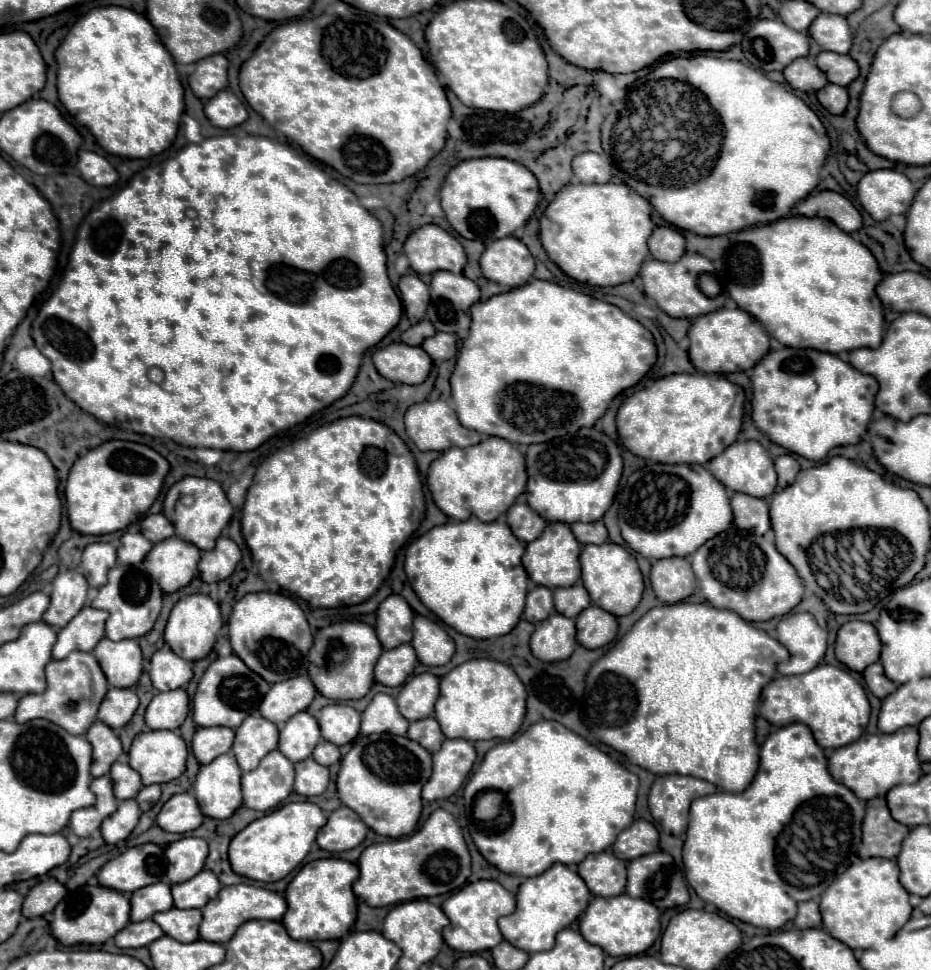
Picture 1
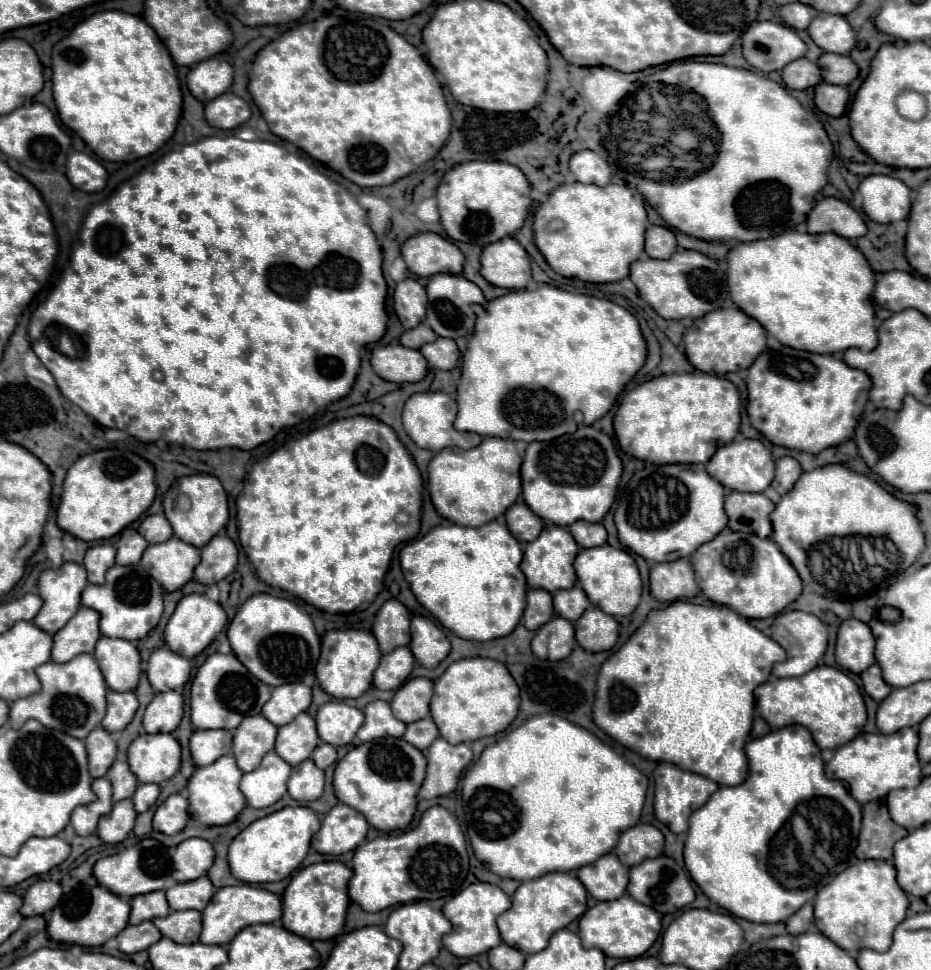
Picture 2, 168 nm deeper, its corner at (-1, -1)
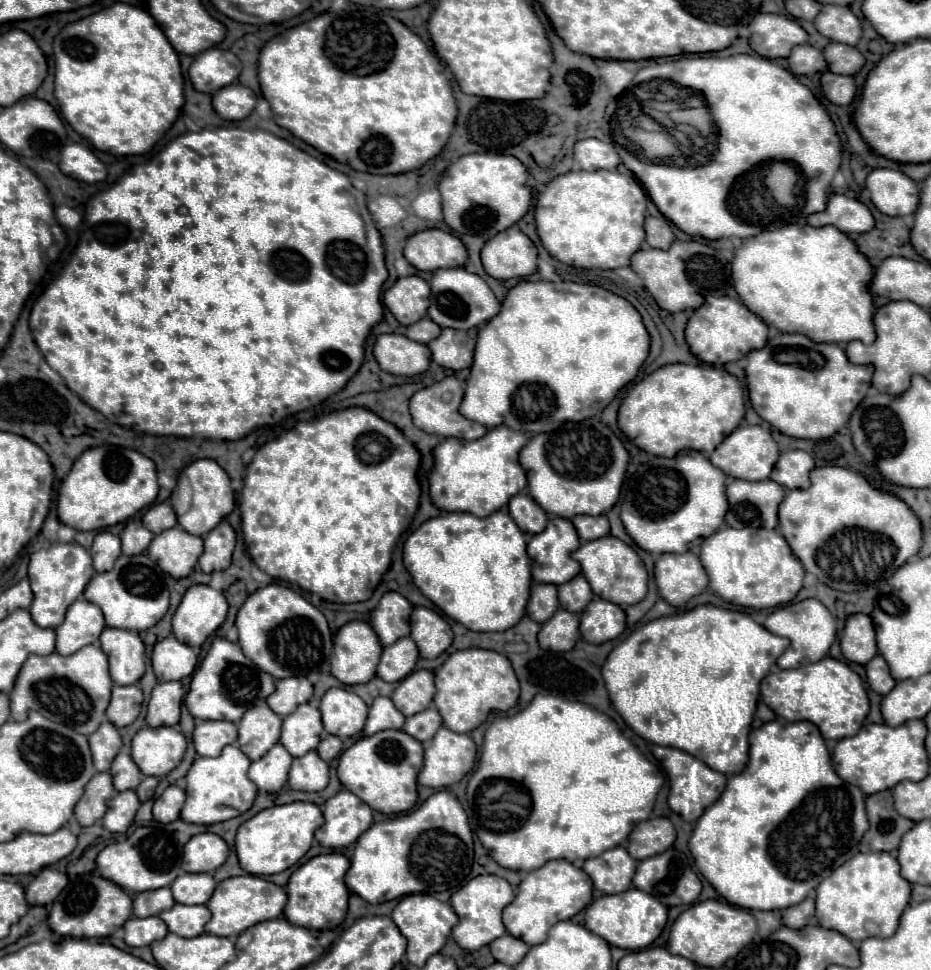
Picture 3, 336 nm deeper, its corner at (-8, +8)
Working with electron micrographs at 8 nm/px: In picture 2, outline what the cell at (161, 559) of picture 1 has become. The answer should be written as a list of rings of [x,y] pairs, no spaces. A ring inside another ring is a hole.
[[[171,537],[165,543],[149,545],[141,557],[141,565],[153,579],[157,579],[167,591],[181,589],[193,577],[193,569],[199,563],[199,549],[181,543]]]

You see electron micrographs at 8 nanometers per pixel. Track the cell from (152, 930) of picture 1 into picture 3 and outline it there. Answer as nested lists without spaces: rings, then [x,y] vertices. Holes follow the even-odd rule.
[[[158,916],[148,918],[130,918],[124,924],[124,942],[128,946],[148,946],[154,940],[160,940],[168,934],[166,924]]]

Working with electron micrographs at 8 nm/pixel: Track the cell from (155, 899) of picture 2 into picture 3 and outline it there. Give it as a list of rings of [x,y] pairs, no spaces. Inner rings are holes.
[[[160,888],[160,890],[150,890],[144,894],[138,894],[134,898],[134,916],[146,918],[152,914],[160,914],[162,910],[170,910],[174,906],[174,898],[170,888]]]

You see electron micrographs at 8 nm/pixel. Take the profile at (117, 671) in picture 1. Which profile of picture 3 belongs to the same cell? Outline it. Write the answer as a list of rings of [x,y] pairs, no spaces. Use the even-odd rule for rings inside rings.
[[[104,628],[104,634],[100,634],[100,646],[108,656],[114,684],[126,686],[142,678],[146,666],[146,650],[138,632]]]

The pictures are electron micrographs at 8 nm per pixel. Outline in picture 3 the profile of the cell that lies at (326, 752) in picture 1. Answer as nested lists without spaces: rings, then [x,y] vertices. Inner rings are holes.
[[[324,736],[324,740],[320,742],[320,746],[316,748],[320,758],[324,758],[324,762],[330,762],[334,756],[338,756],[342,752],[342,740],[338,736]]]

